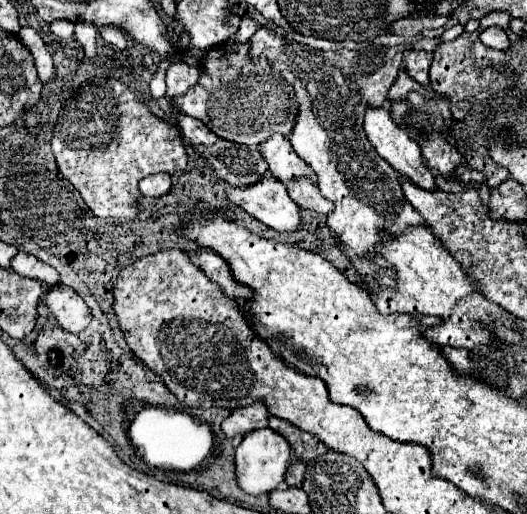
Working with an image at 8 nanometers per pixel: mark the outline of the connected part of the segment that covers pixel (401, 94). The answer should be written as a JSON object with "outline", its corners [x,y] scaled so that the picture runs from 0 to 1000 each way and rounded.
{"outline":[[[759,134],[748,165],[736,177],[736,196],[770,196],[778,177],[793,177],[793,185],[808,185],[808,189],[820,189],[820,193],[850,193],[846,185],[835,185],[835,181],[812,173],[812,169],[801,169],[797,161],[778,154],[778,146],[770,146],[770,134]]]}

